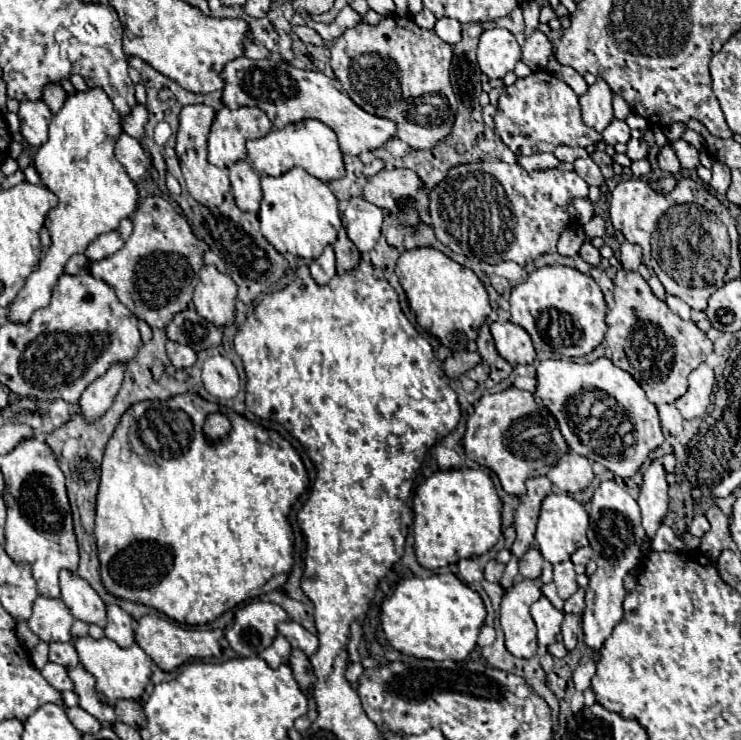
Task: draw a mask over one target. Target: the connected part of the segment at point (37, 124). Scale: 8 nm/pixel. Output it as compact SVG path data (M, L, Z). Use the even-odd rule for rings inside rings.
M23 101L19 107L21 133L29 145L43 145L47 141L47 129L51 121L51 111L43 101Z

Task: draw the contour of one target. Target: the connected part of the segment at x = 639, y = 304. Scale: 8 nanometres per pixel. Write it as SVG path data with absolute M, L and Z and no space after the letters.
M619 269L613 289L615 307L607 313L605 343L611 351L611 361L633 375L633 379L647 393L649 401L673 403L687 391L687 375L707 359L713 351L713 341L693 321L675 315L665 301L653 295L649 283L639 271Z

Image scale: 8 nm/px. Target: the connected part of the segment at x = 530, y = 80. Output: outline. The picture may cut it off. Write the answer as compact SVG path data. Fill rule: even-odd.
M535 71L529 77L517 79L515 85L505 87L497 103L495 131L501 141L519 157L519 155L537 155L553 153L557 145L571 147L591 147L603 141L601 133L585 125L581 117L579 97L575 91L551 71Z

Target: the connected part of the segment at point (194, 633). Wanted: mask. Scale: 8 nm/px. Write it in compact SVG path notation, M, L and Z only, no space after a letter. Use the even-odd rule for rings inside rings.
M153 613L143 615L135 625L135 641L153 659L153 663L163 671L173 671L193 657L197 659L219 657L221 655L221 645L219 645L221 635L223 635L221 629L187 629L187 627L181 627L179 623L173 623Z

